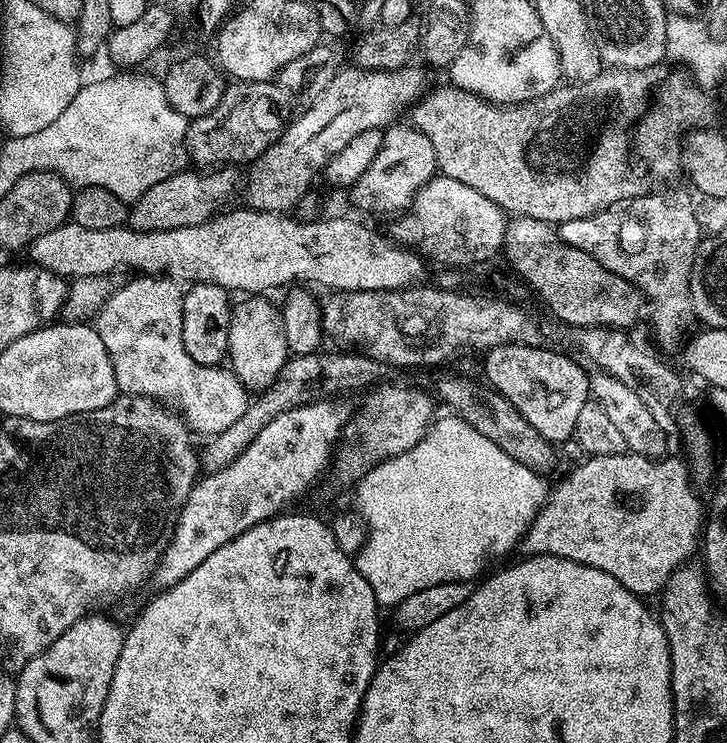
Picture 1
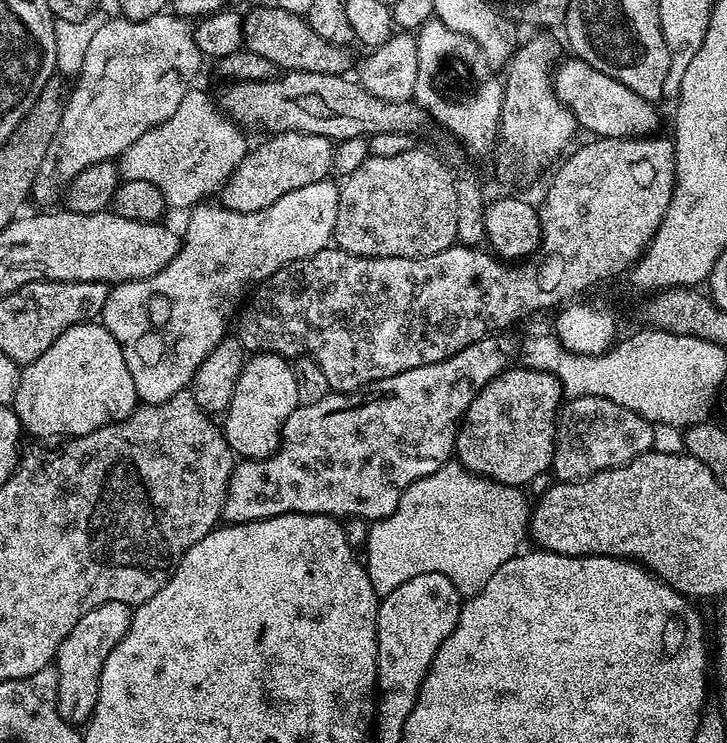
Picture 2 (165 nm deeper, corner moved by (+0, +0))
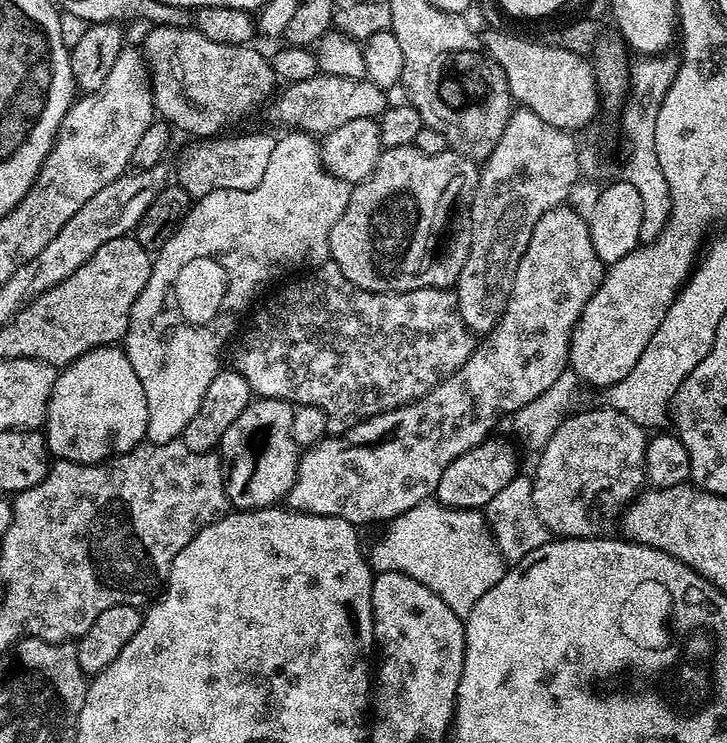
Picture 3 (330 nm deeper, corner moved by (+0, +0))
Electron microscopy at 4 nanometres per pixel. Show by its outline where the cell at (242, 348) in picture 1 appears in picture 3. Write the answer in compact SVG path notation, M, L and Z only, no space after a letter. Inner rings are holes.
M256 398L246 406L246 410L242 410L242 414L238 414L238 418L234 418L230 430L226 430L218 452L226 469L224 485L233 509L251 510L279 505L294 486L301 453L292 433L293 409L287 400Z

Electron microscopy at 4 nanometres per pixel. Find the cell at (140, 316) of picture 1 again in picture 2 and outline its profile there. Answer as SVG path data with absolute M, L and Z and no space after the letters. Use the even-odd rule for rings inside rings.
M331 179L319 180L310 186L302 186L298 190L290 190L290 194L282 194L282 198L278 198L278 202L274 202L269 208L263 208L261 212L235 212L216 202L213 202L213 204L201 202L191 209L190 215L192 217L188 220L188 229L182 232L183 243L180 245L179 254L161 272L153 276L147 276L145 280L125 280L117 283L109 291L106 306L102 313L102 323L107 328L108 333L118 342L118 346L126 358L126 366L130 370L130 378L134 378L137 397L144 404L165 404L171 396L177 396L178 393L185 391L191 385L193 378L196 377L196 369L200 367L200 363L207 358L213 346L219 340L224 339L226 335L224 320L230 319L232 311L236 307L239 309L245 303L246 297L253 291L254 286L273 276L280 268L284 268L296 260L305 260L308 256L318 254L333 243L336 234L338 206L340 205L340 188L337 185L332 185L332 183Z

